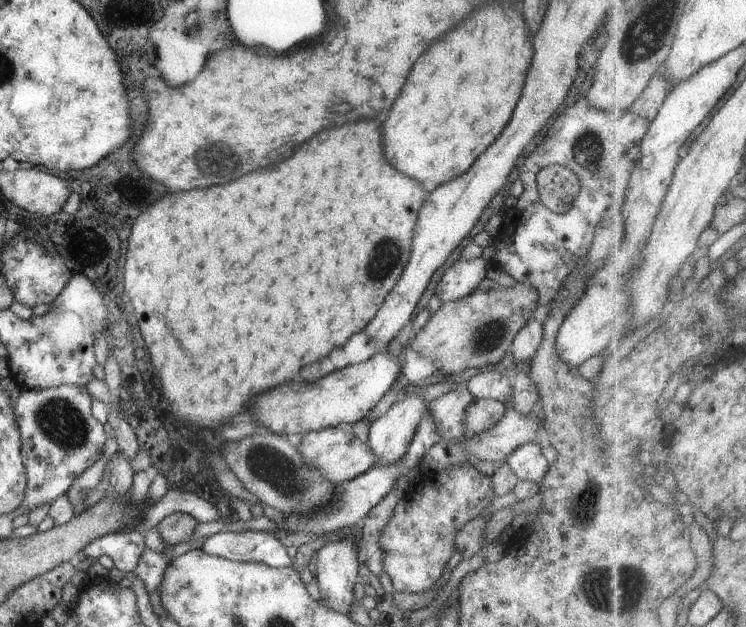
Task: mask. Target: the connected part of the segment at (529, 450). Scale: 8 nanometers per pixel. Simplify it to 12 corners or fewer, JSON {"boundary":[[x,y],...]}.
{"boundary":[[540,443],[519,446],[506,462],[519,480],[539,483],[550,466]]}

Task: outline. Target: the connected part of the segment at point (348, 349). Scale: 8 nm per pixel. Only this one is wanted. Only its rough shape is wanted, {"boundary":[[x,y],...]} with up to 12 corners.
{"boundary":[[363,333],[328,354],[334,370],[368,360],[385,352]]}

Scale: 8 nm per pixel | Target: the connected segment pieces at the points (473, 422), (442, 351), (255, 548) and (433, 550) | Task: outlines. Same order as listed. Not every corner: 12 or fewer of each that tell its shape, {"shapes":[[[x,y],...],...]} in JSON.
{"shapes":[[[474,399],[464,413],[462,438],[488,432],[505,402]],[[534,287],[445,302],[408,346],[445,377],[496,365],[538,307]],[[264,531],[208,536],[206,554],[273,567],[294,564],[282,541]],[[470,463],[421,474],[379,538],[396,591],[426,592],[495,492]]]}

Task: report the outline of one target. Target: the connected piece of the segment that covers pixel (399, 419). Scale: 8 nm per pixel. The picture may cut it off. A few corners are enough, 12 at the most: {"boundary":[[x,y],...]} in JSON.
{"boundary":[[406,394],[372,421],[376,467],[403,459],[426,406]]}

